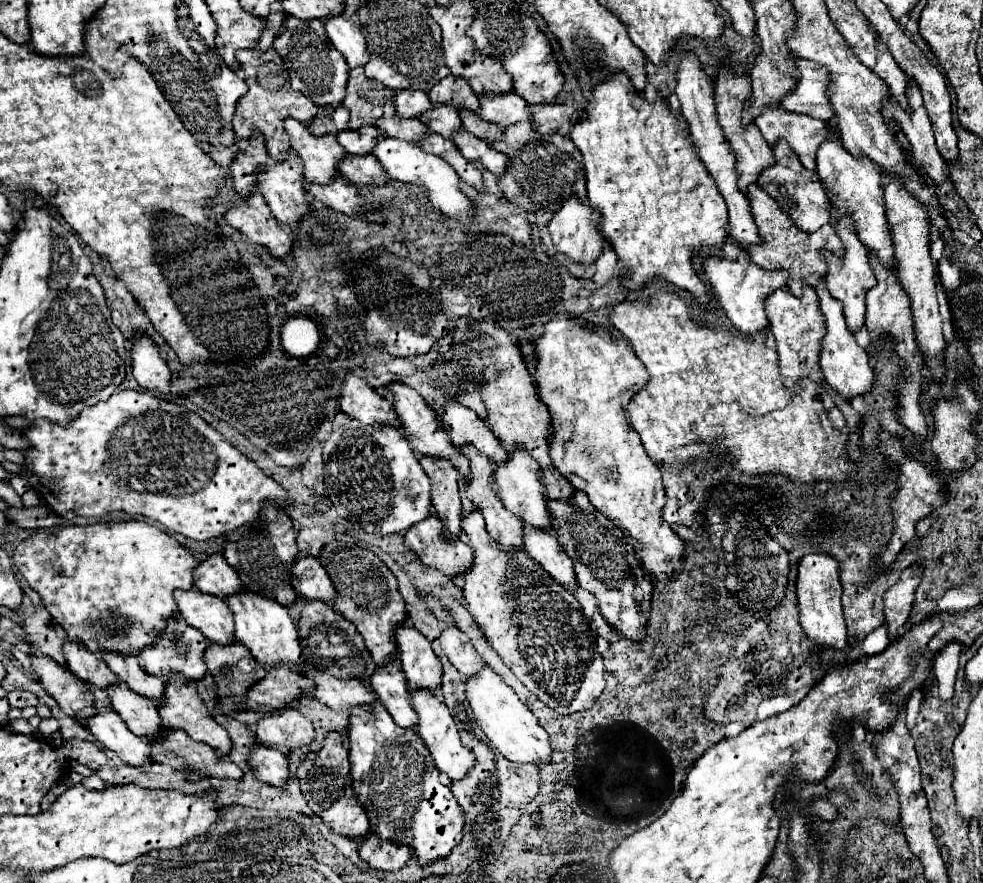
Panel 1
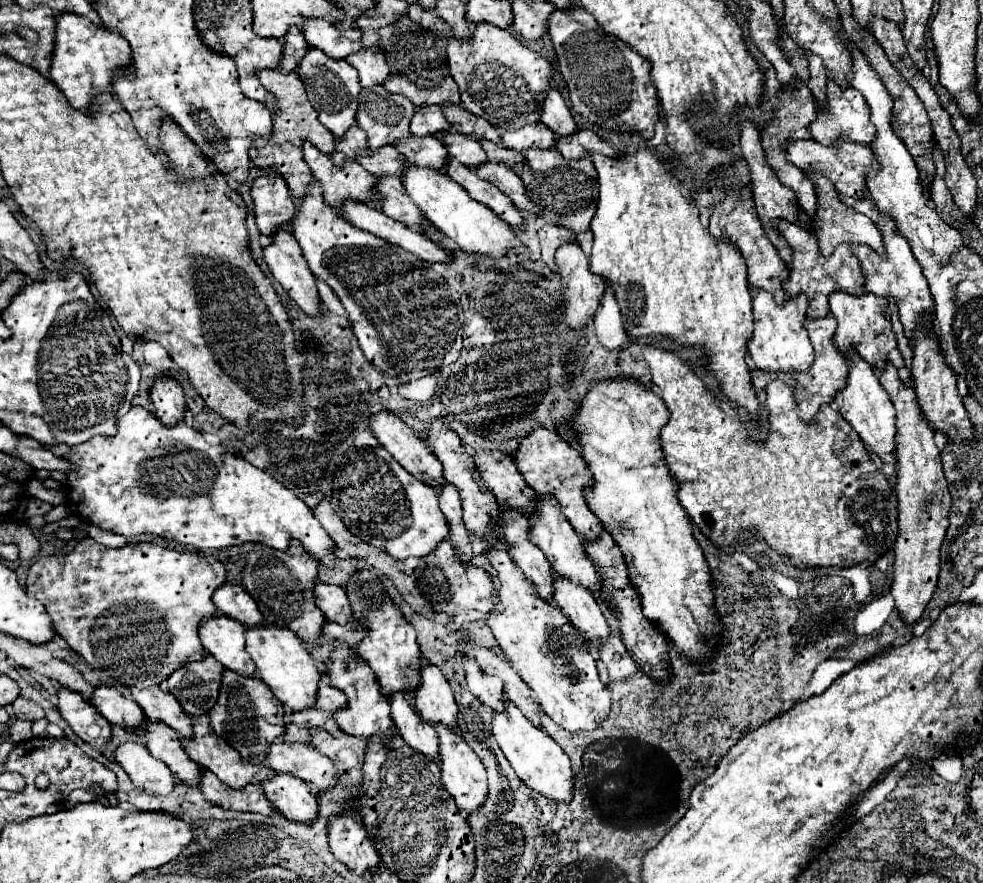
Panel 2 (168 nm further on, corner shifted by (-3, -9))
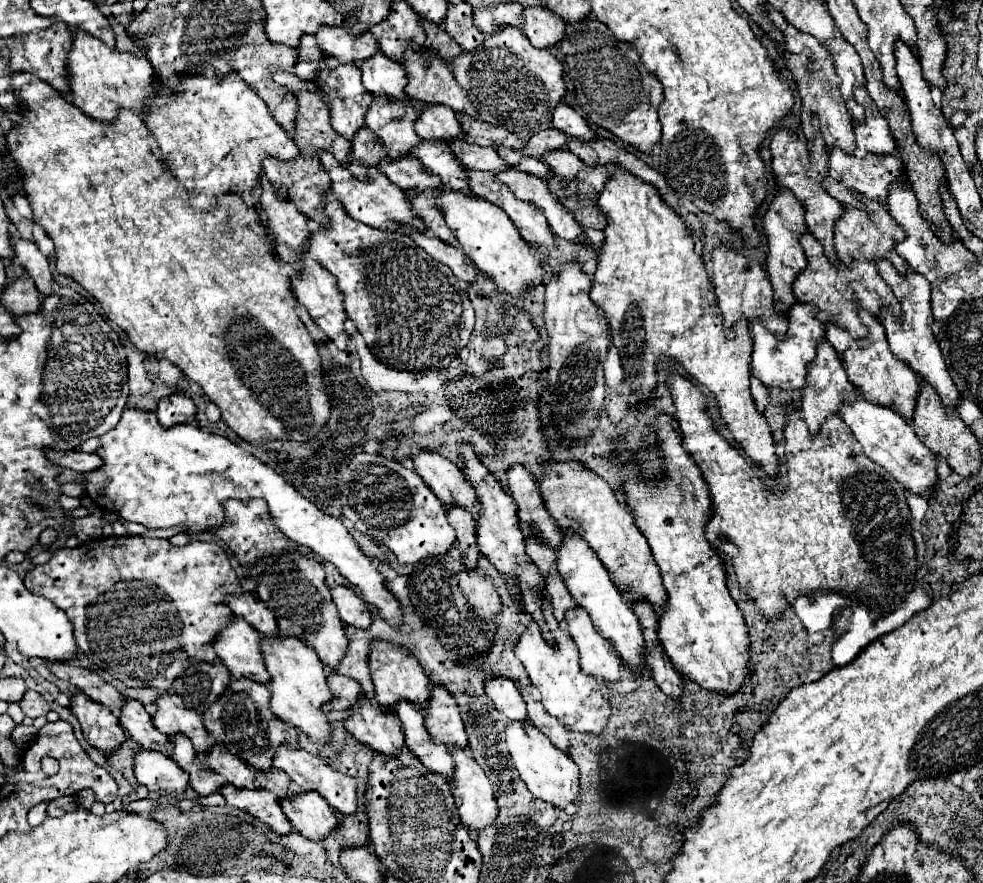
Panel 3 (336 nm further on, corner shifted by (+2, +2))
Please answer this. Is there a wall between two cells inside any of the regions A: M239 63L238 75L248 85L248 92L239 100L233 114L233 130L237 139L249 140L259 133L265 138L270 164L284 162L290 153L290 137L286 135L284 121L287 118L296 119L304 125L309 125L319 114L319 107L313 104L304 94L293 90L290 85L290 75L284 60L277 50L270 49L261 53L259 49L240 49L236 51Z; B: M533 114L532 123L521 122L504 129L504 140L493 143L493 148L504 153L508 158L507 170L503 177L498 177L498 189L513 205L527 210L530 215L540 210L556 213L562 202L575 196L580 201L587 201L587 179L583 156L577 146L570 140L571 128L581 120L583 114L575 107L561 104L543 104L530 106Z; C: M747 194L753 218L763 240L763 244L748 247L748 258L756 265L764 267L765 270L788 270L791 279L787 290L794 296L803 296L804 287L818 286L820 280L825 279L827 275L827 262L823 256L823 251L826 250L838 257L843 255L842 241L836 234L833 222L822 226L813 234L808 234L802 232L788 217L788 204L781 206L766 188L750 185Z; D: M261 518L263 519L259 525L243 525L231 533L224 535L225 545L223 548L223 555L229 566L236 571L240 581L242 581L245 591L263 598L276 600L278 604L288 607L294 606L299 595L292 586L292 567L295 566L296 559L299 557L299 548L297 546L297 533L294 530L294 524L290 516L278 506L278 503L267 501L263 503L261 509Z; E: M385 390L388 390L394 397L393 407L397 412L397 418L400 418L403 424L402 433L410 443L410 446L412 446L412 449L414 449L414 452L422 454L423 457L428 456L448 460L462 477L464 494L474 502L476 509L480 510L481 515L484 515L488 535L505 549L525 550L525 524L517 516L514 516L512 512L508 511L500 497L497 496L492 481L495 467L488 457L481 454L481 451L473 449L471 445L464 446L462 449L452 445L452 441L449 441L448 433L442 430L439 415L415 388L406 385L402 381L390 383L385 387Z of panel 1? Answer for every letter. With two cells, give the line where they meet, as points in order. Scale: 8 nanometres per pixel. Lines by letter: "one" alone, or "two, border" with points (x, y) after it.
A: one
B: two, border (531, 123), (530, 125), (539, 133), (558, 133), (568, 137)
C: one
D: one
E: two, border (461, 449), (460, 451), (468, 460), (470, 471), (468, 480), (462, 484)

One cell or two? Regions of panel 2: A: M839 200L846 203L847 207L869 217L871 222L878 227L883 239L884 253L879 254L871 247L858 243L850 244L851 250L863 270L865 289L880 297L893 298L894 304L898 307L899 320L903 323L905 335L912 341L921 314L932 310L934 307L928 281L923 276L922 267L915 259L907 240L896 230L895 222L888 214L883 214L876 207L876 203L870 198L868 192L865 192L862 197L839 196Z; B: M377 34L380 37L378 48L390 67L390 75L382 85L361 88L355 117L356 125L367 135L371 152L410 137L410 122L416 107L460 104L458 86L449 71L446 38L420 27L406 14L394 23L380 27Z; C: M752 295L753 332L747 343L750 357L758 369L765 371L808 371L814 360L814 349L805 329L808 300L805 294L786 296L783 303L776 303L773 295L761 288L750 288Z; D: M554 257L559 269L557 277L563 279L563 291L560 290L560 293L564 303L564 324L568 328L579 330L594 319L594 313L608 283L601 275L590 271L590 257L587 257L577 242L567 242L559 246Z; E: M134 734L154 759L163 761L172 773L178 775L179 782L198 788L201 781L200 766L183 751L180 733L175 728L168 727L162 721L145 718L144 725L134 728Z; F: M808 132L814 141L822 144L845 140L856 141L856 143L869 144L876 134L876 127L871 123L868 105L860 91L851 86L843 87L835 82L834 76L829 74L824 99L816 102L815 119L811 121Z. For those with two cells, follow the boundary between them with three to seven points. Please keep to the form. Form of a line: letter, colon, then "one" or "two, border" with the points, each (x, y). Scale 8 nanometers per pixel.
A: one
B: two, border (382, 85), (386, 90), (408, 98), (416, 106)
C: one
D: one
E: one
F: one

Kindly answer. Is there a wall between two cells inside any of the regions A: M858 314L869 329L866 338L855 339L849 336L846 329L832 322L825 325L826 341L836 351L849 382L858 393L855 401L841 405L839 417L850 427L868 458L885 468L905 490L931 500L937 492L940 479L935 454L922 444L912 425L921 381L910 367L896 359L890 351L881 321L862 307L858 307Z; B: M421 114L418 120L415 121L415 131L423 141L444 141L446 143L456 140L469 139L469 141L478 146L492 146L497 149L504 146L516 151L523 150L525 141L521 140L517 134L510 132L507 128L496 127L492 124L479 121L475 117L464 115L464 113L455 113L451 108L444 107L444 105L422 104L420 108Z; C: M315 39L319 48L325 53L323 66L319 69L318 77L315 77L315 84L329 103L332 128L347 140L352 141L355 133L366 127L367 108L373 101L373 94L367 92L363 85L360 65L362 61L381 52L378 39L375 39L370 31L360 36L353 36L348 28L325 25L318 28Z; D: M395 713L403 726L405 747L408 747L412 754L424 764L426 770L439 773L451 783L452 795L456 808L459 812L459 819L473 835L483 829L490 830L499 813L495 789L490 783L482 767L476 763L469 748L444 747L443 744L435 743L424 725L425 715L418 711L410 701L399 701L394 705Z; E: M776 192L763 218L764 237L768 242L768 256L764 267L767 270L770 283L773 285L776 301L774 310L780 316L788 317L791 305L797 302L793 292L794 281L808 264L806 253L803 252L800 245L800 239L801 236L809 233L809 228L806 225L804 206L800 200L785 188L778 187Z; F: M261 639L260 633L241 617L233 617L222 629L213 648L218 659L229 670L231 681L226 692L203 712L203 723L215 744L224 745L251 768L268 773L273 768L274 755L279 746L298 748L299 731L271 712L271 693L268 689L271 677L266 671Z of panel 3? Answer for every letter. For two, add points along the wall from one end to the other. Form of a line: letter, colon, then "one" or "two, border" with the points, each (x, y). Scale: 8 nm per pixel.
A: two, border (858, 394), (860, 393), (871, 403), (890, 406), (911, 424)
B: two, border (457, 113), (456, 117), (468, 137)
C: two, border (325, 56), (332, 55), (341, 62), (355, 62), (359, 66)
D: two, border (449, 749), (454, 762), (453, 775), (450, 781)
E: one
F: two, border (231, 679), (249, 677), (267, 685)

